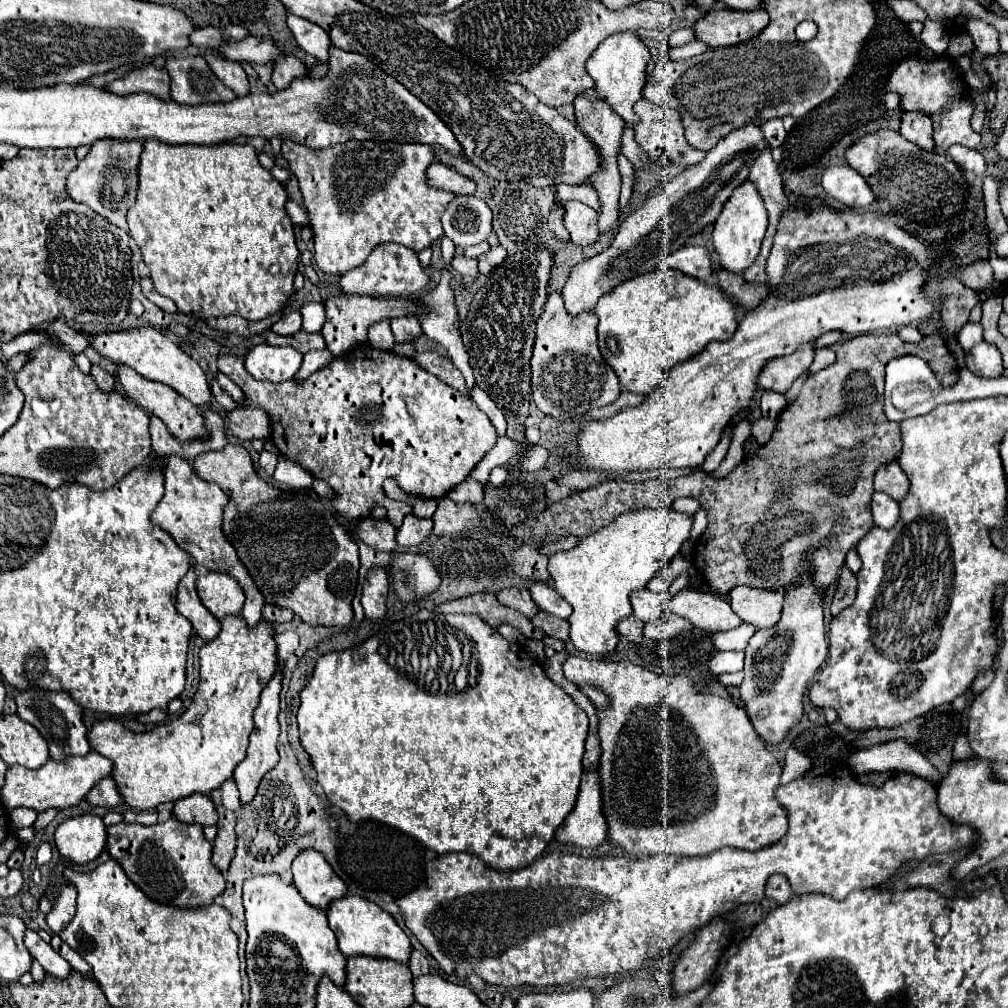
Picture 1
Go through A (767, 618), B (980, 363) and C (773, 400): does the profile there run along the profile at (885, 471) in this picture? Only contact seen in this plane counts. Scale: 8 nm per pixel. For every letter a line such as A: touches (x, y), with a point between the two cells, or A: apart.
A: apart
B: apart
C: apart

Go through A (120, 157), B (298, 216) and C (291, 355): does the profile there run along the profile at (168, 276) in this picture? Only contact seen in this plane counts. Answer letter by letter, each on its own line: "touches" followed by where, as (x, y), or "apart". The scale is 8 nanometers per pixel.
A: touches (138, 186)
B: touches (288, 213)
C: apart

